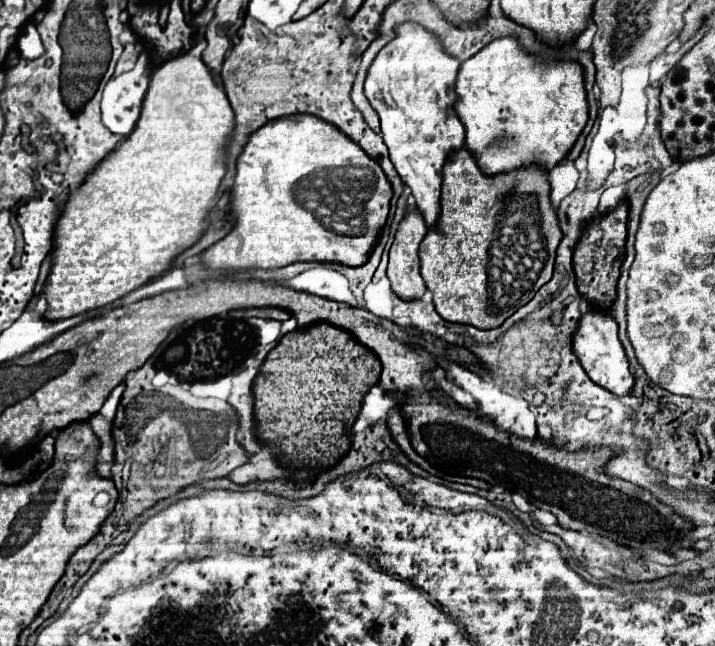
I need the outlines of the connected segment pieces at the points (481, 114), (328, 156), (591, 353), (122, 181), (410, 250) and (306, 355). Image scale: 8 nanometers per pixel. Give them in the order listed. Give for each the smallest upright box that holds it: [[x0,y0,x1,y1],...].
[[454,36,588,176],[200,116,392,270],[574,310,634,396],[42,44,236,322],[388,210,428,300],[252,322,382,480]]

